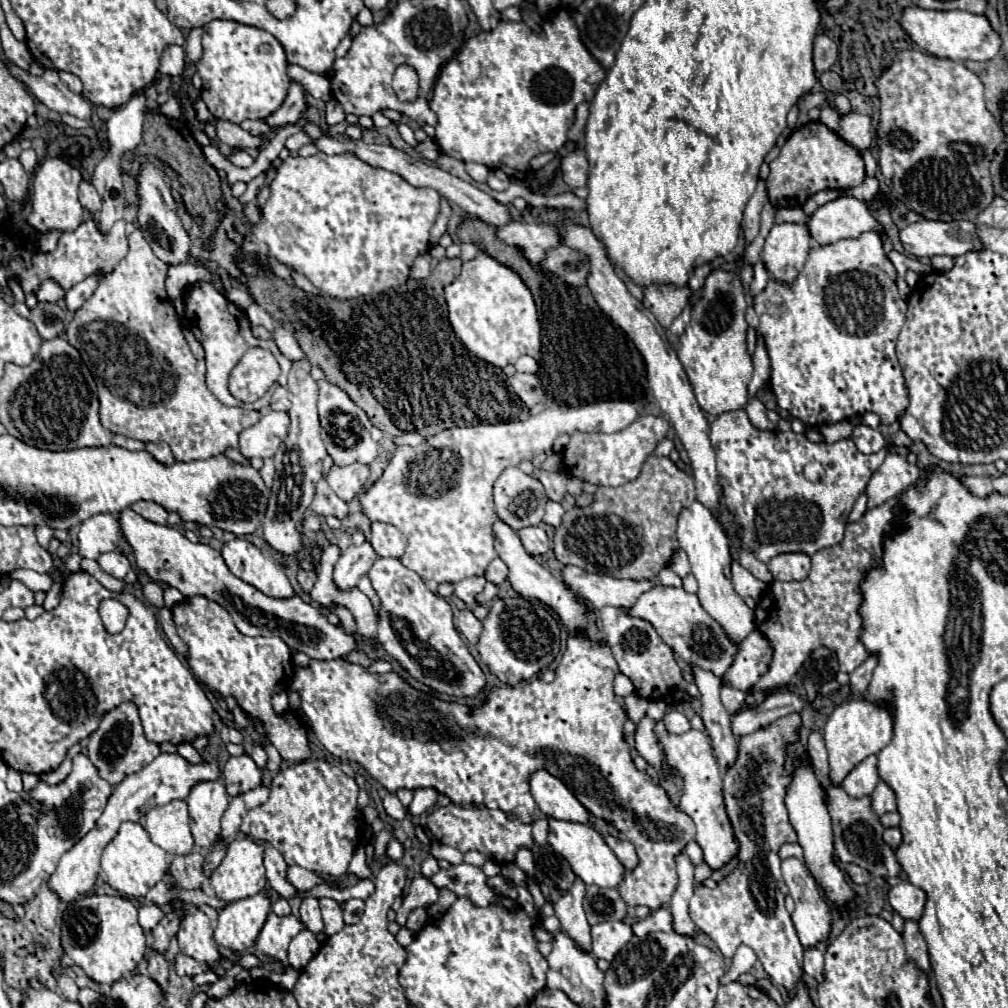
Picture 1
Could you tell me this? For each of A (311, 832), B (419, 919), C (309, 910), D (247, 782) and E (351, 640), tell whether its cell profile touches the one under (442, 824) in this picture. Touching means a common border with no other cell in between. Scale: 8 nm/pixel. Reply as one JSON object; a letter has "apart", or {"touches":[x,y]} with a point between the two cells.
{"A":"apart","B":"apart","C":"apart","D":"apart","E":"apart"}

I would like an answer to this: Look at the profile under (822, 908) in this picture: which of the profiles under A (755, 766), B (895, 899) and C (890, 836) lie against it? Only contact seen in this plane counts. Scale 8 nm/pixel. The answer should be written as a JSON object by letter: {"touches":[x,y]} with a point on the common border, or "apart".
{"A":{"touches":[796,932]},"B":"apart","C":"apart"}

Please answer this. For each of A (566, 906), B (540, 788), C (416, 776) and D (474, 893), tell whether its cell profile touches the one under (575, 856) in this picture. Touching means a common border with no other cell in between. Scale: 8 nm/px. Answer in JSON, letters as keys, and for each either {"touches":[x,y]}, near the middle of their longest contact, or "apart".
{"A":{"touches":[581,880]},"B":{"touches":[573,821]},"C":{"touches":[622,880]},"D":"apart"}

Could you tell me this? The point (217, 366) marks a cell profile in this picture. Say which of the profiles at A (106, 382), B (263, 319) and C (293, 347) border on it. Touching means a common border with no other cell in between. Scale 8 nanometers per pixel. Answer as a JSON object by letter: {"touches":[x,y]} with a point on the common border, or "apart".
{"A":{"touches":[218,399]},"B":{"touches":[247,319]},"C":{"touches":[280,350]}}

